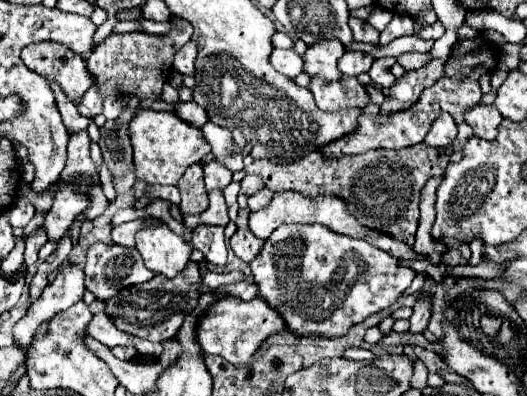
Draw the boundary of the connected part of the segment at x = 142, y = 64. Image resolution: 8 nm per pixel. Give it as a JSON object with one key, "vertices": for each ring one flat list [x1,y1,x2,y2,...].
{"vertices":[[177,20,175,28,165,34,147,34,147,32,129,32,129,34,109,34,101,44,91,50,87,60,89,72,95,76,97,92,105,96,121,96,121,94,137,94,139,98,157,98,161,94,163,84,169,80,169,62,177,50,187,44,189,38,189,22]]}

